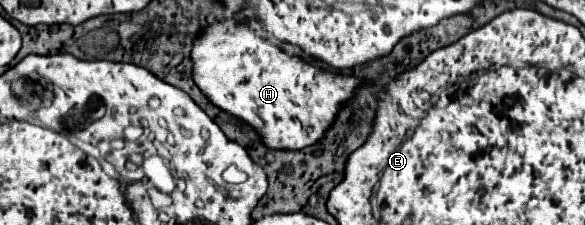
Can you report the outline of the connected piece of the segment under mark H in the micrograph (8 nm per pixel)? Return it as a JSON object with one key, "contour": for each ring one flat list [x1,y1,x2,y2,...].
{"contour":[[223,18,205,24,191,48,193,82,211,104,251,126,271,150,303,150,319,142,363,78,309,66,265,42,243,22]]}

